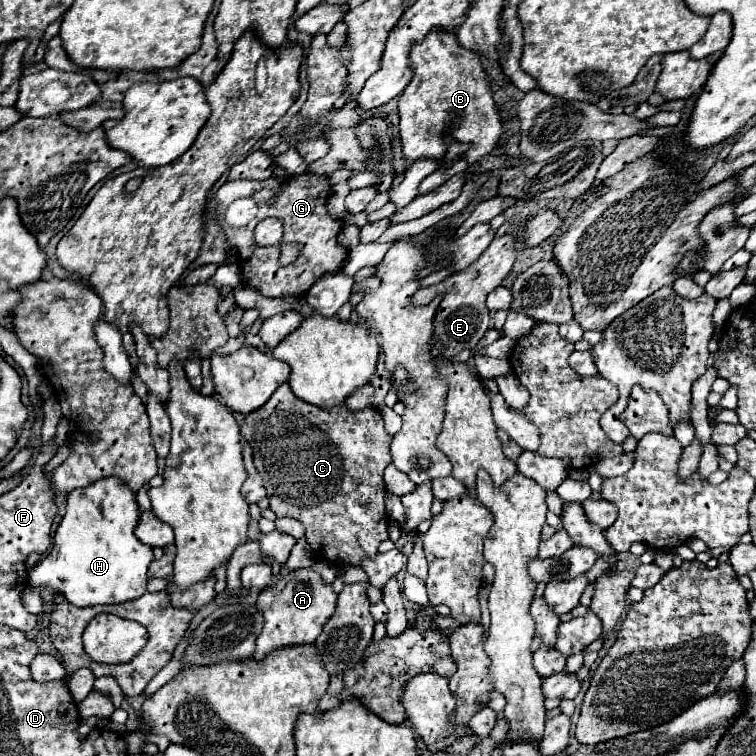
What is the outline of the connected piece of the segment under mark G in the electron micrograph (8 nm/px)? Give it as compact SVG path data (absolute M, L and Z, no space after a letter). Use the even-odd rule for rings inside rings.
M301 173L301 175L289 175L287 181L277 181L279 177L271 175L265 181L249 181L249 179L239 179L239 181L227 181L223 187L219 187L215 199L217 199L217 215L219 223L225 229L227 243L231 247L237 245L239 253L239 265L243 273L243 281L257 289L265 297L297 297L309 291L309 287L325 273L335 273L343 267L347 259L347 251L337 245L337 233L341 231L341 223L329 217L327 213L327 199L331 195L331 185L329 179L323 175L315 173ZM241 197L251 197L259 205L259 213L249 221L245 227L232 227L224 221L225 209L235 200ZM277 197L275 203L271 199ZM275 217L283 223L283 243L299 243L301 245L301 255L297 257L295 263L287 267L279 267L279 253L281 245L273 247L261 247L255 243L251 231L253 227L267 219Z

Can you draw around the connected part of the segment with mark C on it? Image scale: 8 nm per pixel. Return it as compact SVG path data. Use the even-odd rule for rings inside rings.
M283 383L263 407L245 417L241 435L253 447L255 467L259 469L267 497L271 499L269 507L277 513L277 517L291 517L303 523L307 541L317 559L327 559L333 565L359 565L363 559L377 553L381 541L389 539L383 471L391 463L389 445L393 437L385 433L383 417L377 409L369 407L351 411L347 405L321 409L295 397L291 387Z

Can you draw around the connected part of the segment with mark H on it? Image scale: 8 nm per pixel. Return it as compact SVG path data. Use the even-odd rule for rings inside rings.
M107 477L107 479L99 479L83 489L73 489L69 495L67 495L67 513L65 517L61 519L59 527L57 527L57 533L55 533L55 539L53 539L53 547L51 551L29 571L29 585L33 587L51 587L55 593L63 593L67 597L67 601L71 601L73 605L77 607L91 607L91 605L109 605L109 603L125 603L125 601L133 601L137 597L141 597L143 593L147 593L147 569L153 561L153 549L147 547L145 543L141 543L135 535L133 535L133 529L137 527L139 523L139 505L137 505L137 499L135 499L135 491L131 491L129 485L125 485L119 477Z

